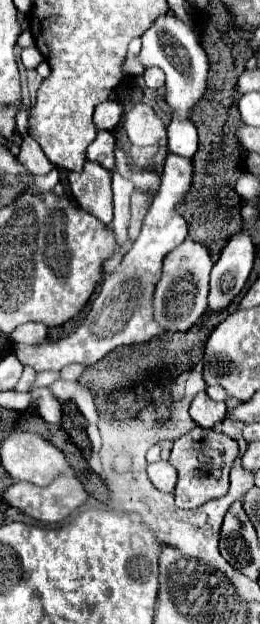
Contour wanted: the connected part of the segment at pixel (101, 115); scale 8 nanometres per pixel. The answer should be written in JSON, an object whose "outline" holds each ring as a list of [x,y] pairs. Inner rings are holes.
{"outline":[[[105,100],[95,108],[93,114],[93,122],[97,126],[97,130],[113,130],[123,114],[123,106],[117,100]]]}

